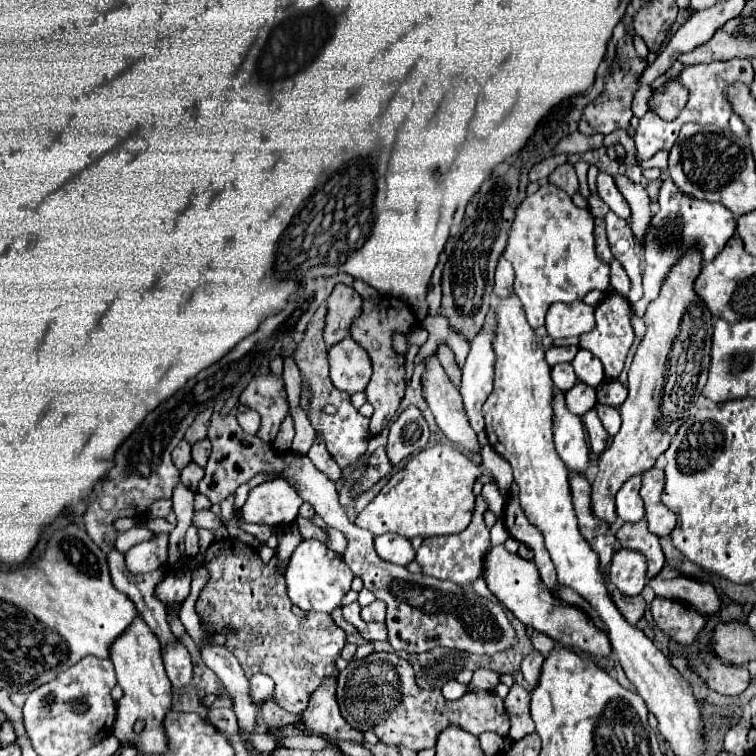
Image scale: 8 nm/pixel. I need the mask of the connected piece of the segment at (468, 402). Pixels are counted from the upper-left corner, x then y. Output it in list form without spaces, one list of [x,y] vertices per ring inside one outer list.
[[[489,318],[481,334],[471,342],[471,352],[467,356],[461,380],[461,396],[465,414],[475,432],[483,430],[481,406],[493,390],[493,320]]]

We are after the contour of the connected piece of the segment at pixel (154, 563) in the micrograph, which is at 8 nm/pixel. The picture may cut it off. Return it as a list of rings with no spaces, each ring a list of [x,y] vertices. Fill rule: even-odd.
[[[161,532],[155,534],[151,540],[135,544],[125,554],[125,564],[131,574],[145,574],[151,570],[157,570],[159,566],[167,564],[167,540],[169,534]]]

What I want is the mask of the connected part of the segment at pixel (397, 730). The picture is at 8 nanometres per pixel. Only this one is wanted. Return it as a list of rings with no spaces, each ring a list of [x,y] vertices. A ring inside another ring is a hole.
[[[373,652],[367,658],[349,660],[347,668],[337,676],[337,704],[341,716],[359,732],[371,730],[385,744],[407,746],[417,752],[433,748],[437,734],[451,724],[457,724],[475,736],[483,732],[507,736],[511,726],[503,698],[495,692],[467,692],[463,698],[449,702],[439,690],[419,690],[411,664],[389,652]]]

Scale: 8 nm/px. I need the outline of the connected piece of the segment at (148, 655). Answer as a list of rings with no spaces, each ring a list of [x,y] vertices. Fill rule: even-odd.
[[[137,618],[131,622],[129,630],[119,634],[111,648],[109,648],[109,658],[115,666],[117,674],[117,684],[123,688],[123,698],[117,702],[117,716],[115,716],[115,726],[113,734],[125,742],[137,744],[139,752],[163,752],[165,750],[165,734],[163,734],[163,718],[171,708],[171,682],[165,674],[163,660],[159,654],[159,640],[157,636],[149,630],[143,618]],[[137,720],[145,720],[147,726],[141,734],[133,732],[133,724]]]

